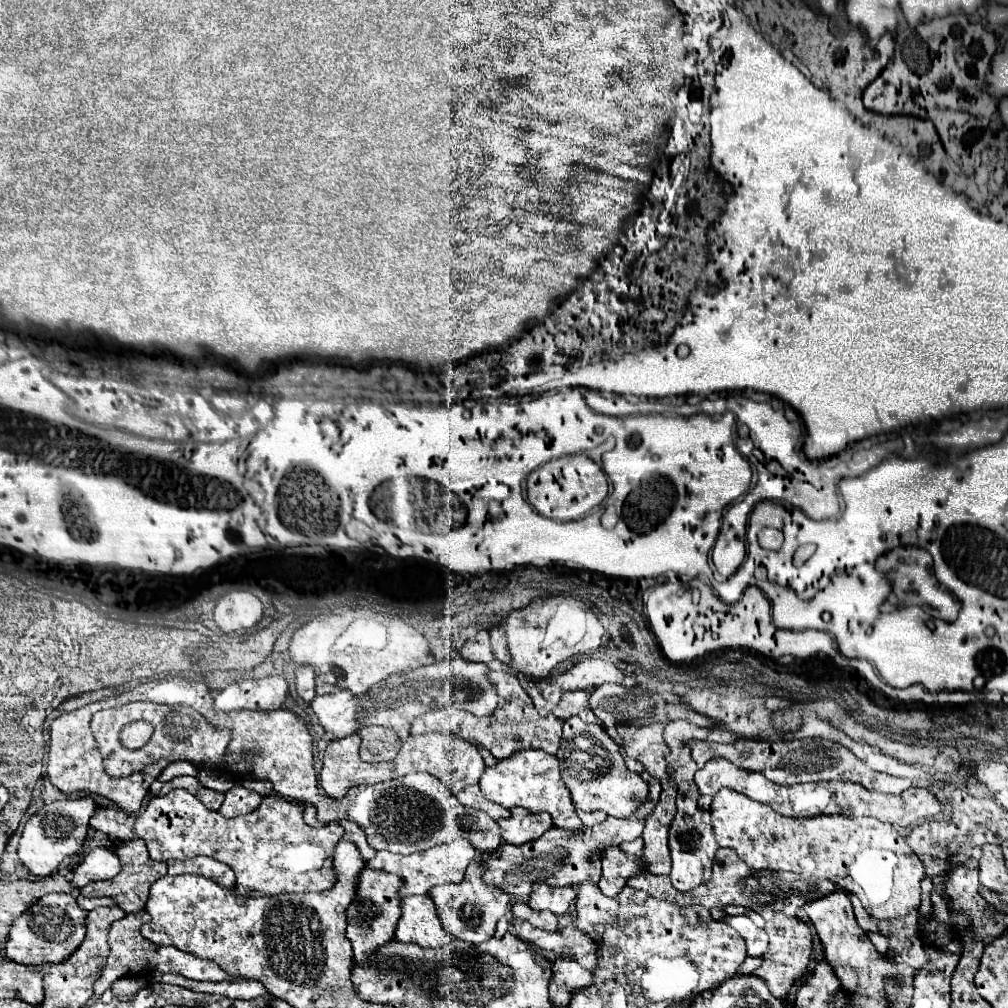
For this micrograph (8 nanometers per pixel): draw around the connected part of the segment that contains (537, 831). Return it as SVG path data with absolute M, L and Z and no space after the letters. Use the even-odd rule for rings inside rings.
M512 807L510 819L500 819L502 839L512 845L522 845L538 839L552 827L552 819L546 813L530 813L524 807Z

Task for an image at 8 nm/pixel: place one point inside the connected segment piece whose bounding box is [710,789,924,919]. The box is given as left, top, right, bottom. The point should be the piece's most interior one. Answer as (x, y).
(869, 858)

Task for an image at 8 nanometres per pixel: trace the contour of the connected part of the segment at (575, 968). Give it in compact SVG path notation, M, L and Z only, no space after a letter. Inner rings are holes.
M568 957L552 961L554 979L550 979L550 1001L558 1007L568 1007L574 989L591 985L594 977Z

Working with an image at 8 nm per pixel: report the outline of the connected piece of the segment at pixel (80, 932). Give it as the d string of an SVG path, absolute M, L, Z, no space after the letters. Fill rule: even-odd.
M66 893L44 895L14 921L10 929L10 939L6 943L6 957L22 965L62 963L80 947L86 935L86 925L84 925L86 915L88 911L80 909L76 897L72 895Z

